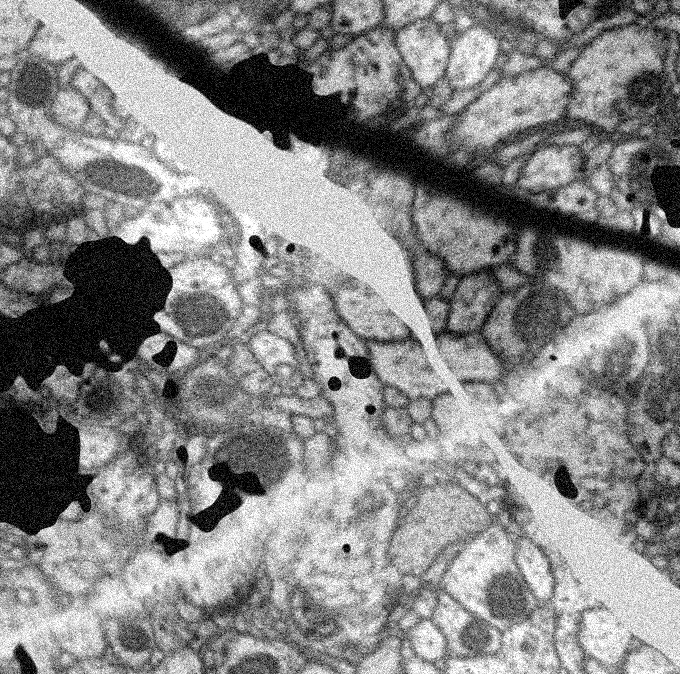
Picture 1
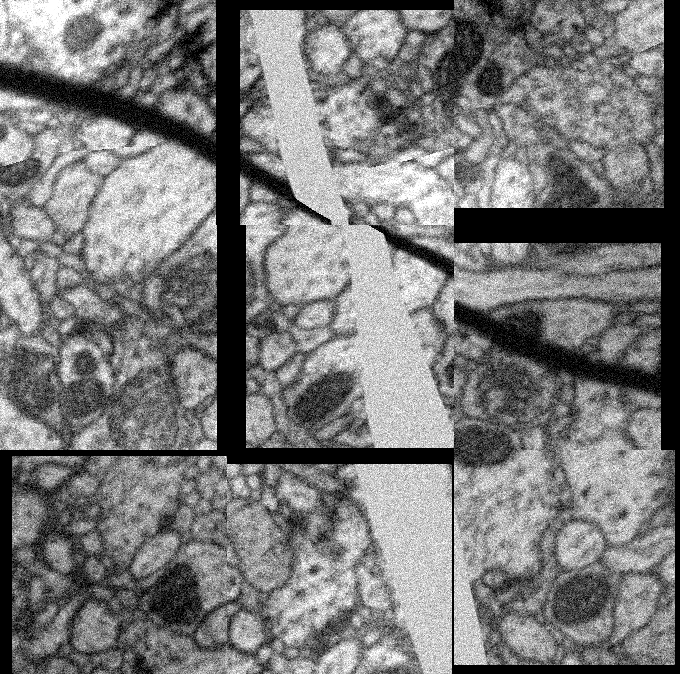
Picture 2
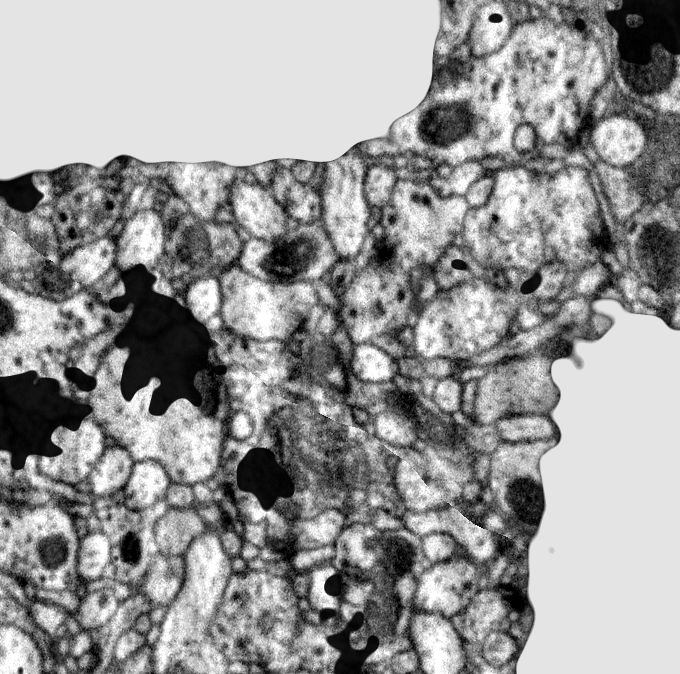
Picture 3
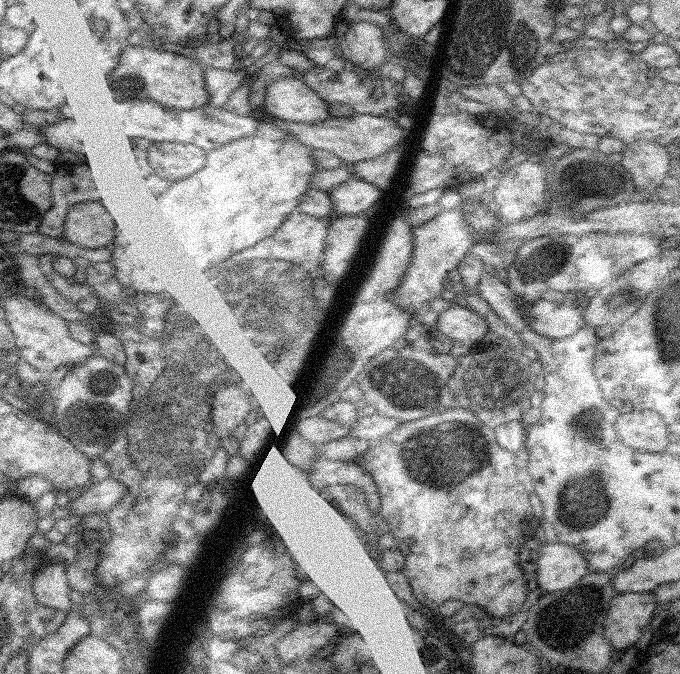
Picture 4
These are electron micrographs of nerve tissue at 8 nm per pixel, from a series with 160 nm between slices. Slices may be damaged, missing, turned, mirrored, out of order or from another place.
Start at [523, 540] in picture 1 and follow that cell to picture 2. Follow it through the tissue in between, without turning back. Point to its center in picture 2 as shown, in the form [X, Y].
[154, 555]

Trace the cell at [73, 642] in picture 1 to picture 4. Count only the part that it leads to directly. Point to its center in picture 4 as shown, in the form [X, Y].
[629, 613]

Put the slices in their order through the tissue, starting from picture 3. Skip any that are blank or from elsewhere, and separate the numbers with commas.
3, 4, 2, 1

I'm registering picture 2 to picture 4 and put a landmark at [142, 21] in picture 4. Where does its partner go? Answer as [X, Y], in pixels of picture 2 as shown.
[54, 69]

